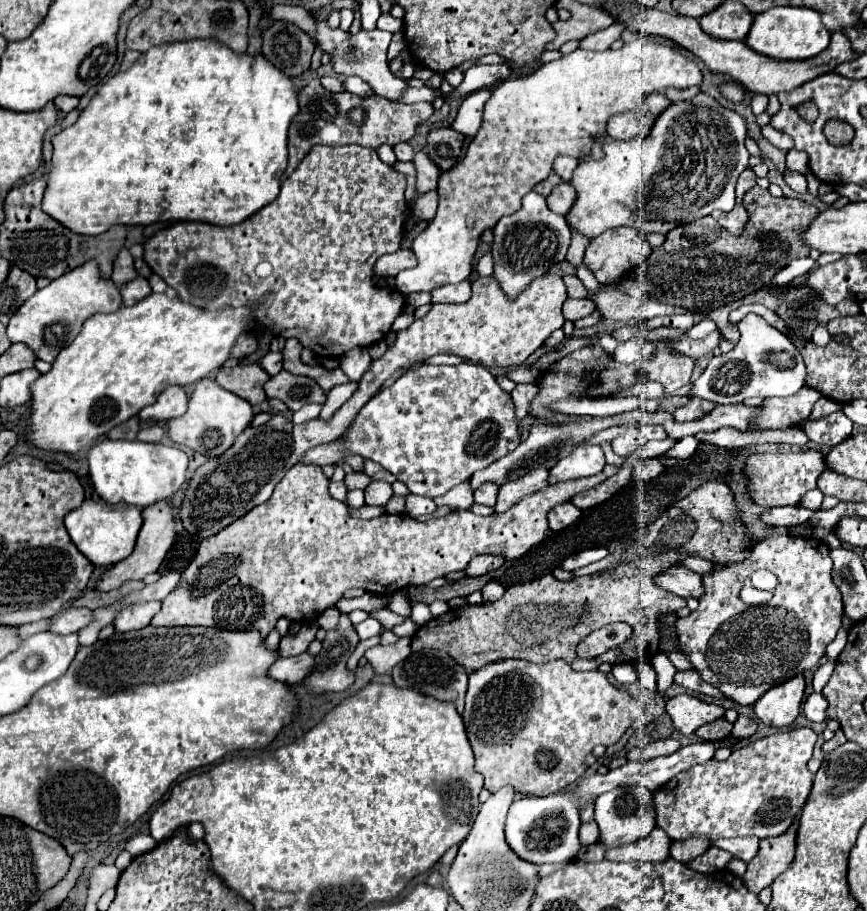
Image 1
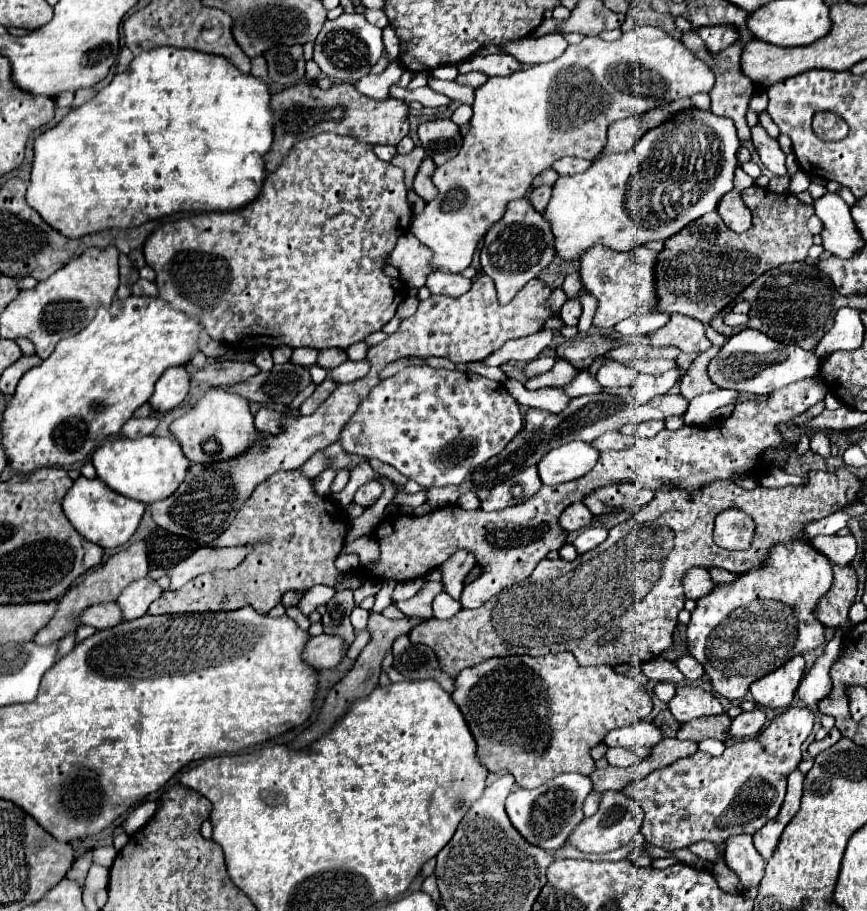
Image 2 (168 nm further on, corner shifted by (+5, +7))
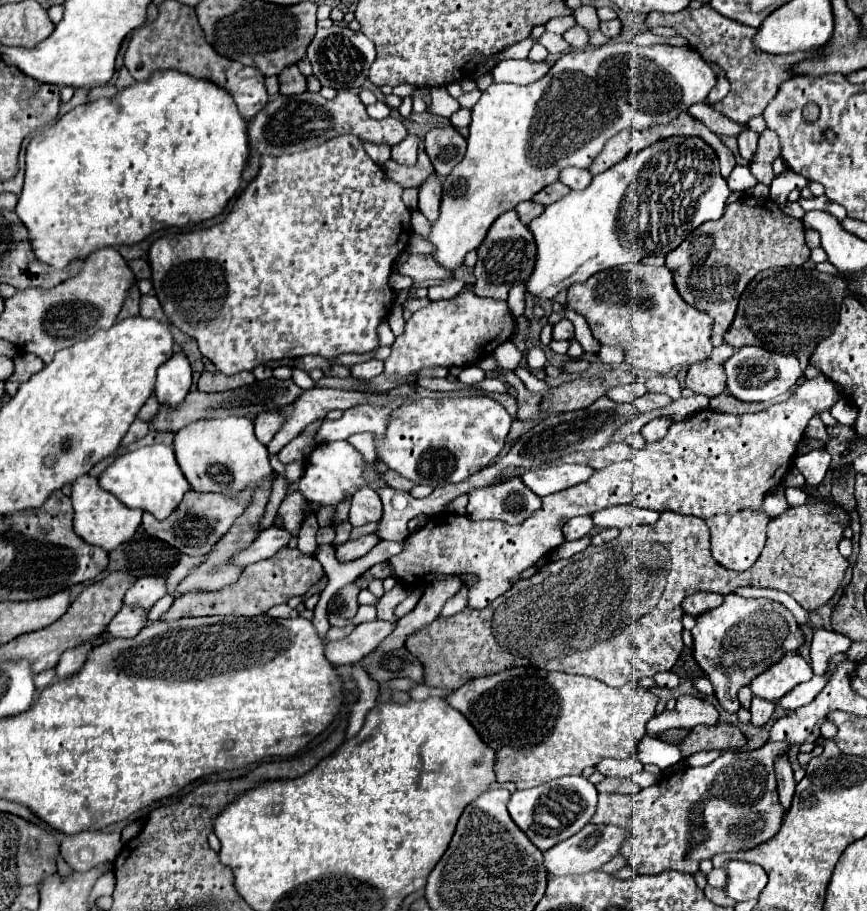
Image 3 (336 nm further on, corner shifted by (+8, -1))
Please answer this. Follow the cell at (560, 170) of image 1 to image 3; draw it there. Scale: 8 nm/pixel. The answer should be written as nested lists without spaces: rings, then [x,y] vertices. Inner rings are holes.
[[[566,167],[560,173],[560,181],[570,187],[570,189],[584,189],[590,185],[592,175],[588,169],[580,169],[580,167]]]

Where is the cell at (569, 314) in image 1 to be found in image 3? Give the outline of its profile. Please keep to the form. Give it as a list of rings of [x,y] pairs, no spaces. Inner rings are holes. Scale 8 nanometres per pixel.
[[[562,319],[554,325],[554,339],[572,339],[574,337],[574,325],[568,319]]]

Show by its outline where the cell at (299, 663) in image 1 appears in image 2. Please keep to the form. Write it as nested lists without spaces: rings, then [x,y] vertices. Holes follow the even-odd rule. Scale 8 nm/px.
[[[319,635],[311,637],[303,651],[303,659],[309,661],[315,669],[329,669],[337,667],[345,657],[345,639],[337,635]]]

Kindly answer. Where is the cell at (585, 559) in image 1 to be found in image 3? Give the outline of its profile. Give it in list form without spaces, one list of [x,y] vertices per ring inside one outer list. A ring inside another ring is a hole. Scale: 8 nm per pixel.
[[[604,529],[604,531],[600,531],[600,533],[596,533],[596,535],[592,535],[592,545],[604,545],[604,543],[608,543],[608,541],[612,541],[612,539],[616,539],[618,537],[618,529]]]

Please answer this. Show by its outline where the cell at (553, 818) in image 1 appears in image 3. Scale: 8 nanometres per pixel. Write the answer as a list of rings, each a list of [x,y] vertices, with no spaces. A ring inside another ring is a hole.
[[[582,775],[560,777],[540,787],[512,793],[508,803],[508,813],[512,821],[528,835],[528,839],[544,853],[550,847],[558,845],[560,841],[578,833],[590,821],[596,809],[596,797],[598,797],[598,791],[586,777]]]

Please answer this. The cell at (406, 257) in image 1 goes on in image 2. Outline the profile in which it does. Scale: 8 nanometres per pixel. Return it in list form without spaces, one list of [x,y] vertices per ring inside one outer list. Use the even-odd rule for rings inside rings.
[[[405,233],[389,255],[389,263],[399,269],[401,279],[407,281],[409,287],[417,289],[423,287],[427,275],[433,273],[433,267],[429,265],[431,259],[433,251],[421,245],[421,241],[417,241],[417,237],[413,237],[411,233]]]

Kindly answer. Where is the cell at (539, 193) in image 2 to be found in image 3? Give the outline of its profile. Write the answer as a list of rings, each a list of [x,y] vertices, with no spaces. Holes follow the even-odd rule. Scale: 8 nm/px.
[[[522,201],[516,205],[516,211],[518,211],[520,221],[524,225],[528,225],[532,219],[536,219],[544,211],[544,207],[540,203],[534,203],[534,201]]]

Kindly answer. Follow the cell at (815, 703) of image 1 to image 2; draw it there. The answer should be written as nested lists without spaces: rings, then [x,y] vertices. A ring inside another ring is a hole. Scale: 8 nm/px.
[[[833,637],[823,649],[823,653],[817,657],[813,667],[805,673],[801,685],[797,687],[797,697],[805,705],[817,705],[825,695],[831,693],[833,683],[829,677],[829,669],[841,657],[841,653],[843,653],[843,641],[841,637]]]

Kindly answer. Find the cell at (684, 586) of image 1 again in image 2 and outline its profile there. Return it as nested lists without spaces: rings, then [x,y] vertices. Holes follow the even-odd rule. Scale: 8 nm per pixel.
[[[693,567],[687,571],[687,575],[683,579],[683,589],[685,589],[687,599],[699,599],[699,597],[707,595],[709,591],[713,591],[713,587],[715,587],[715,583],[713,583],[709,571],[705,571],[705,569]]]

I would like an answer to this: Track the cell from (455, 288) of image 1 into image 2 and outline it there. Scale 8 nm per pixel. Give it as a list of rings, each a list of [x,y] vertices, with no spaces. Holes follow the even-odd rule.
[[[433,271],[427,277],[427,287],[431,293],[435,295],[449,295],[449,297],[459,297],[463,293],[467,293],[467,289],[471,287],[471,279],[465,279],[461,275],[451,275],[451,273],[443,273],[443,271]]]

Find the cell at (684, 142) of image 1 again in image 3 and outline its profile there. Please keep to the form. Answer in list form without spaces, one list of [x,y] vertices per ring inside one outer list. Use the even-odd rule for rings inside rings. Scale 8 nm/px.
[[[700,137],[660,139],[654,145],[630,153],[604,173],[598,173],[582,191],[570,191],[556,203],[548,205],[540,217],[528,227],[538,245],[536,269],[526,281],[526,289],[536,297],[552,299],[572,283],[582,283],[598,271],[638,263],[648,255],[666,255],[676,249],[688,233],[706,221],[716,221],[724,213],[726,197],[730,195],[726,179],[720,175],[720,161],[716,151]]]

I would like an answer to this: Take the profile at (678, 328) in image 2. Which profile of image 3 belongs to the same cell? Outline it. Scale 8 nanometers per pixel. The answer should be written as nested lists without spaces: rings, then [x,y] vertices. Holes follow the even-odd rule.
[[[634,263],[634,265],[622,265],[622,267],[596,273],[586,283],[574,283],[568,289],[568,305],[580,315],[584,315],[598,343],[606,343],[606,345],[622,343],[626,349],[626,363],[634,365],[636,369],[662,375],[672,367],[688,367],[692,363],[698,363],[706,359],[712,351],[710,317],[686,305],[682,297],[678,297],[678,291],[674,289],[670,271],[666,267]]]

